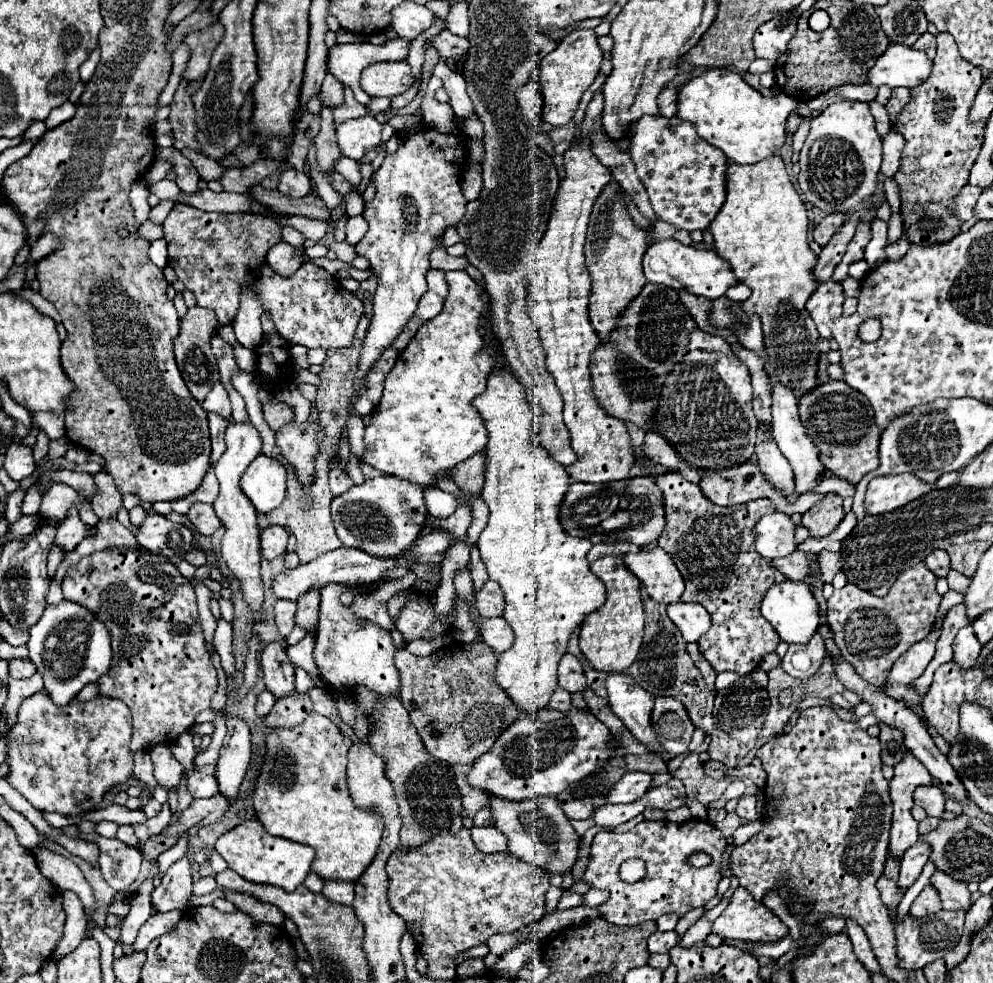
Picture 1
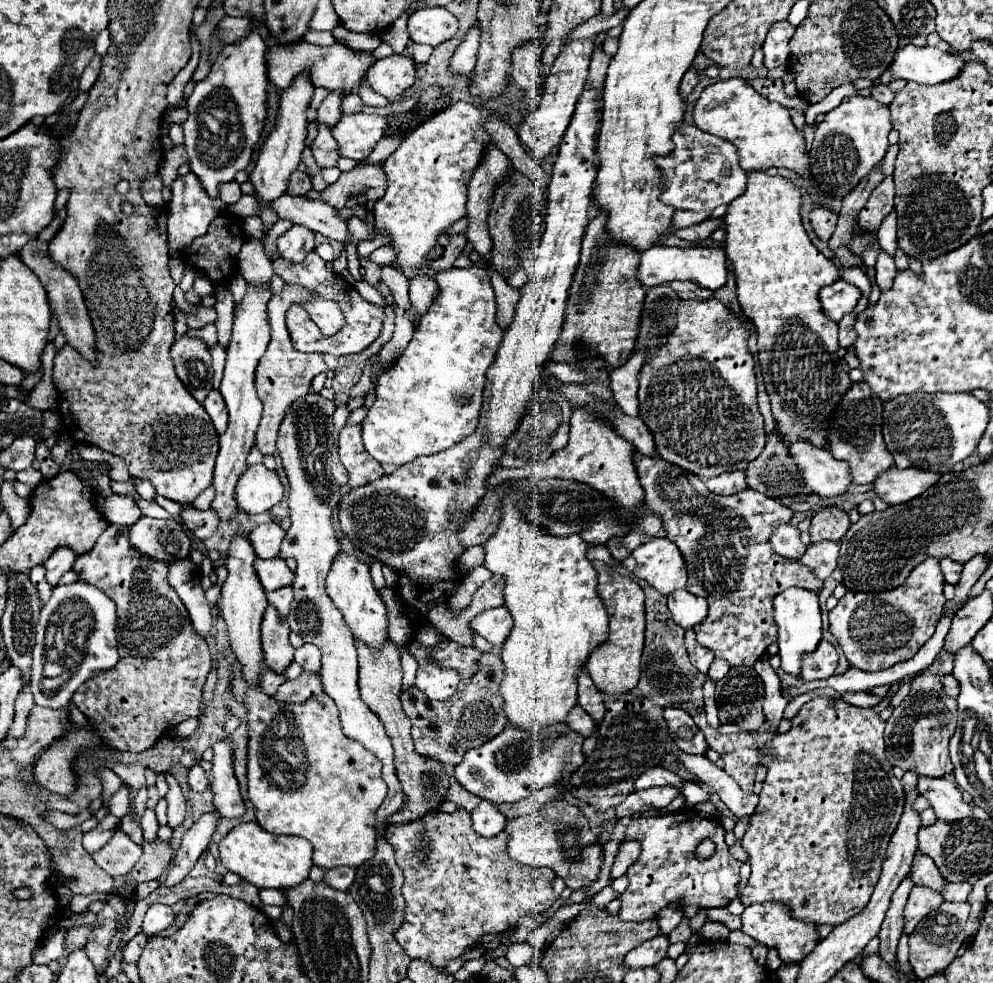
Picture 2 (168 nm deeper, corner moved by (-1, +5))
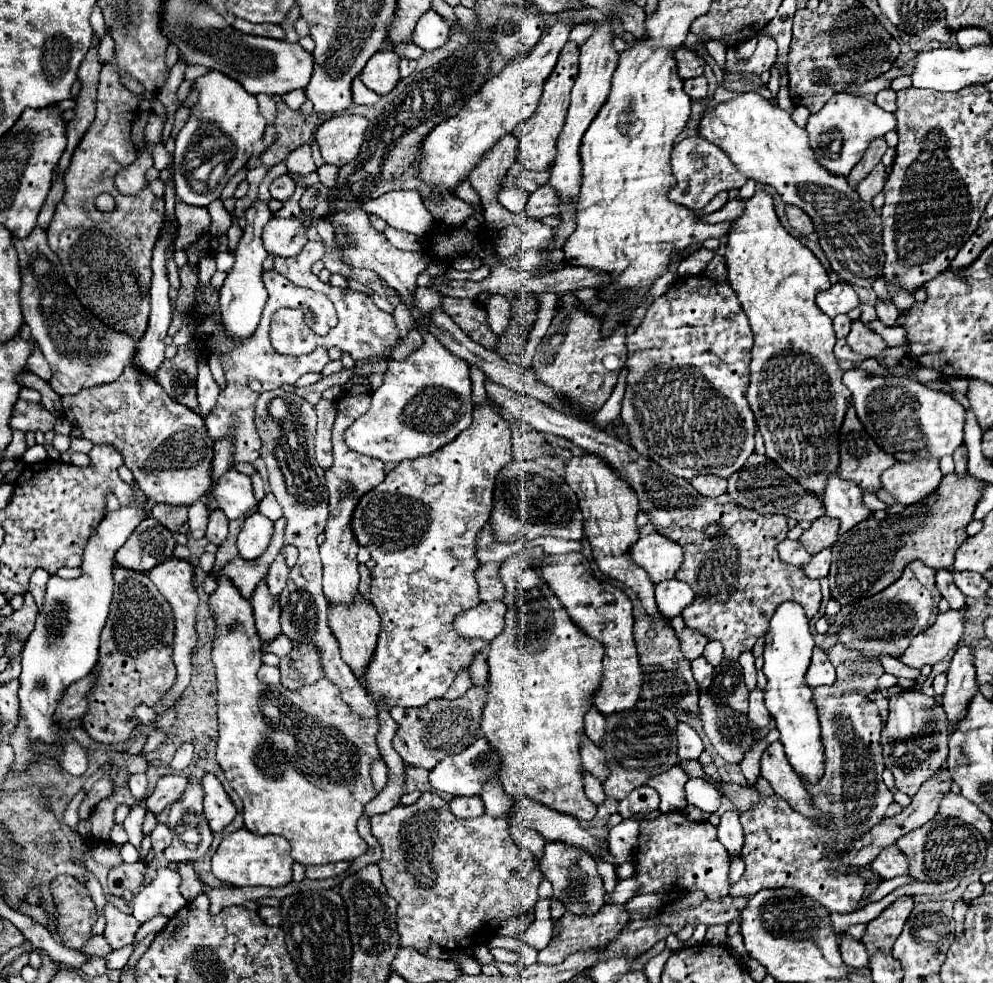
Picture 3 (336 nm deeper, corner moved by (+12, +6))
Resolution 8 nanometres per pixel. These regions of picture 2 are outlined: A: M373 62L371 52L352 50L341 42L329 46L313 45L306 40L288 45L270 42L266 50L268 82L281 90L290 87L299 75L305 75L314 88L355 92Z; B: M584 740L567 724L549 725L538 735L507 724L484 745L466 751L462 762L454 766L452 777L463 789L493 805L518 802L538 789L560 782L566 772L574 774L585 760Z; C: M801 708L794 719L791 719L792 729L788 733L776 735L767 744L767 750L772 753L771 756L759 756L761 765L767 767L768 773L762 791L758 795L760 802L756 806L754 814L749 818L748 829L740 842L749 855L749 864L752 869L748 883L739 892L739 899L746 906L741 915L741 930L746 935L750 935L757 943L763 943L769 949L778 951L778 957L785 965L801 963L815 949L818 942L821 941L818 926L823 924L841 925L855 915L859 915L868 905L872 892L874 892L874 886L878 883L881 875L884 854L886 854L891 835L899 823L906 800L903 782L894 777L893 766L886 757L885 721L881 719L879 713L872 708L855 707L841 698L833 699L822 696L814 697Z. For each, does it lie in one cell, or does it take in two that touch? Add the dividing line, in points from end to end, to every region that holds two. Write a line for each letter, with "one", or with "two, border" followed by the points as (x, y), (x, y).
A: one
B: one
C: two, border (746, 906), (752, 903), (777, 900), (785, 903), (797, 918), (814, 922), (818, 925)

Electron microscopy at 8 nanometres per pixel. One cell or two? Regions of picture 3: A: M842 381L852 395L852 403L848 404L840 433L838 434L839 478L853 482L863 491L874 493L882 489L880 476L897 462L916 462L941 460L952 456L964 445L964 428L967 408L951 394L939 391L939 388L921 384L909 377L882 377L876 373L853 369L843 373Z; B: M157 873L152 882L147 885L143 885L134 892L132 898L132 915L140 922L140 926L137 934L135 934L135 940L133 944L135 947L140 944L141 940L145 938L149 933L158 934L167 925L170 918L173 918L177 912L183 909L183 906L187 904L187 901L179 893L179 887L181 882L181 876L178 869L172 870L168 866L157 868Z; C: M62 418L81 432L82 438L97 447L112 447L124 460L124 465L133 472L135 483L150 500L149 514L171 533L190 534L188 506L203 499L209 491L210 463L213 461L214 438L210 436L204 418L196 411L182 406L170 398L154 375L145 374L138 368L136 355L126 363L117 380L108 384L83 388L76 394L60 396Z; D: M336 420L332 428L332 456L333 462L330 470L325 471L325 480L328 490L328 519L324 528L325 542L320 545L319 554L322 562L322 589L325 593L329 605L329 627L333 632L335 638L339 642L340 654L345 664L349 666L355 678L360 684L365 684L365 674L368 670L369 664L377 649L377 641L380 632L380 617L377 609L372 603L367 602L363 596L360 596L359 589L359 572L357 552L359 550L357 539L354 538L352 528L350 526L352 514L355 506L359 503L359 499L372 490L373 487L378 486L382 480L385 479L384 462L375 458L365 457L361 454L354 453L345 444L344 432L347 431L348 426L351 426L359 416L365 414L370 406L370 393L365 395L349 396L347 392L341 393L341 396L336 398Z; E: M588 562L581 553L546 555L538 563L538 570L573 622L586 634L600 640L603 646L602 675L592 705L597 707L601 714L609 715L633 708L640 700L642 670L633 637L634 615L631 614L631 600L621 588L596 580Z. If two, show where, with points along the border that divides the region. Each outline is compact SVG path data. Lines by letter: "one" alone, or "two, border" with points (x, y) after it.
A: two, border (852, 402), (855, 413), (866, 433), (896, 460)
B: two, border (169, 918), (163, 913), (157, 913), (141, 924)
C: two, border (151, 504), (163, 502), (187, 506)
D: two, border (360, 596), (351, 605), (330, 604)
E: one

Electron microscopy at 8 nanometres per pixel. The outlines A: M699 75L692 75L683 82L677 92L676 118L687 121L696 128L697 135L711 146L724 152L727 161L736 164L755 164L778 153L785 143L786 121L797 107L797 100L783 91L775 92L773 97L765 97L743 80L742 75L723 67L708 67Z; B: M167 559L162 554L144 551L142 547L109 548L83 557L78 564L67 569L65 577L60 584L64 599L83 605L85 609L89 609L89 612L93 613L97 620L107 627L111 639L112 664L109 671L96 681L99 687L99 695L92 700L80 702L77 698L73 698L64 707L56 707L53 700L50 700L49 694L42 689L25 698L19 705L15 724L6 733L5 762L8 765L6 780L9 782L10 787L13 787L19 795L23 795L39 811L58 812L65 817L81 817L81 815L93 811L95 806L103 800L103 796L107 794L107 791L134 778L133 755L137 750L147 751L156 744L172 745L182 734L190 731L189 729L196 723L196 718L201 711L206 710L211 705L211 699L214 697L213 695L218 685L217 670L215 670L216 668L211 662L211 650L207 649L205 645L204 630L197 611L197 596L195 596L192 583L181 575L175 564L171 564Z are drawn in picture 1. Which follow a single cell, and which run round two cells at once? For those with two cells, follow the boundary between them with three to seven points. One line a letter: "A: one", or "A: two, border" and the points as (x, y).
A: one
B: two, border (99, 695), (117, 698), (128, 708), (132, 727), (129, 747), (134, 752)

